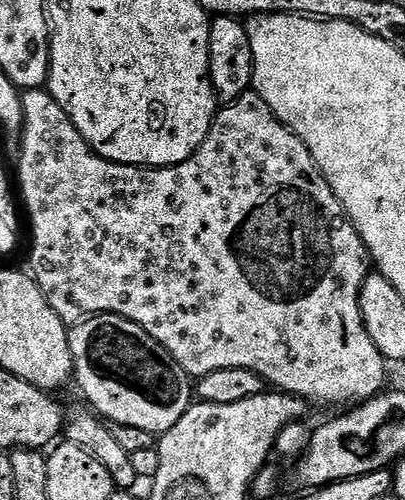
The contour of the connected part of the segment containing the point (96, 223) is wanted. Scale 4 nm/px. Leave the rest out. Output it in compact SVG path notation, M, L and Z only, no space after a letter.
M45 87L25 89L22 92L22 109L24 110L24 122L20 133L22 145L18 148L18 188L22 191L22 204L26 207L27 218L30 219L30 232L34 235L30 240L30 268L28 267L28 272L40 286L44 298L48 298L48 306L52 306L52 310L56 310L56 314L67 326L73 326L87 316L97 316L104 312L123 316L140 326L144 326L144 330L148 330L148 334L152 334L152 338L156 338L156 342L160 342L160 346L164 346L164 350L168 350L168 354L172 354L172 358L176 358L178 365L192 378L201 378L216 370L232 370L233 368L252 370L261 380L265 380L271 389L288 392L291 396L301 396L311 405L346 404L342 406L350 406L355 402L373 399L387 387L386 368L388 368L388 362L380 354L380 350L376 350L376 342L372 342L372 338L368 338L368 330L364 326L364 318L360 314L360 290L372 271L370 251L364 246L360 234L356 234L356 226L352 226L352 222L342 209L342 203L338 201L336 194L332 194L332 186L328 186L324 174L316 166L316 162L308 150L308 146L304 146L304 142L300 142L300 138L292 129L278 121L276 114L272 114L268 102L264 102L264 98L260 98L251 90L245 92L240 98L236 98L232 103L219 107L204 142L200 142L200 146L184 162L173 164L167 168L148 168L136 164L117 164L111 160L105 160L83 138L80 130L76 130L76 126L72 126L72 118L68 118L68 114L64 114L64 106L60 106L60 102L56 102L56 98L52 98L52 94Z

